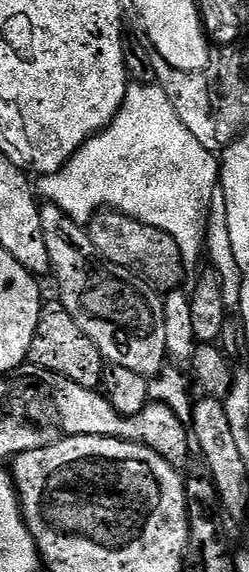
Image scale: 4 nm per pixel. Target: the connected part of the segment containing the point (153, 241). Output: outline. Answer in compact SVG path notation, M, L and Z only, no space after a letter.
M107 209L94 215L86 229L94 248L98 248L98 252L106 256L110 264L118 264L118 268L134 272L134 276L163 295L181 289L180 281L186 277L182 252L178 244L174 244L174 236L162 232L162 228L150 228L150 224L142 224L130 216Z

